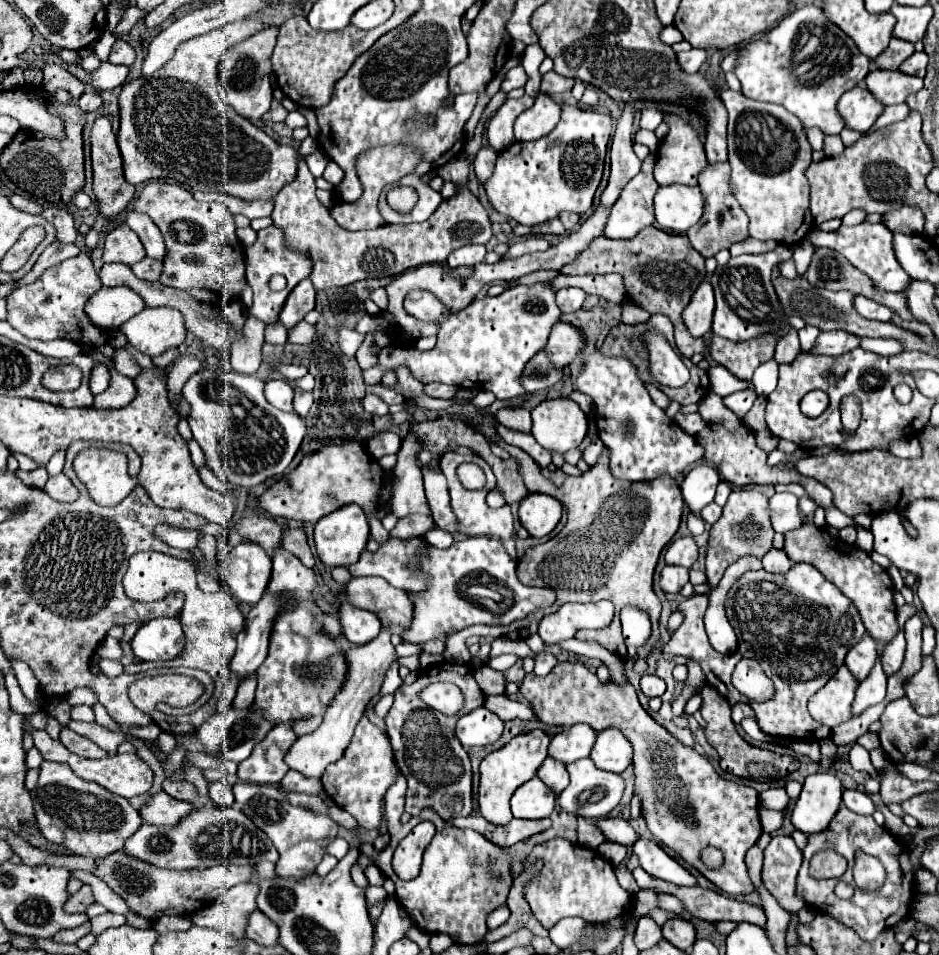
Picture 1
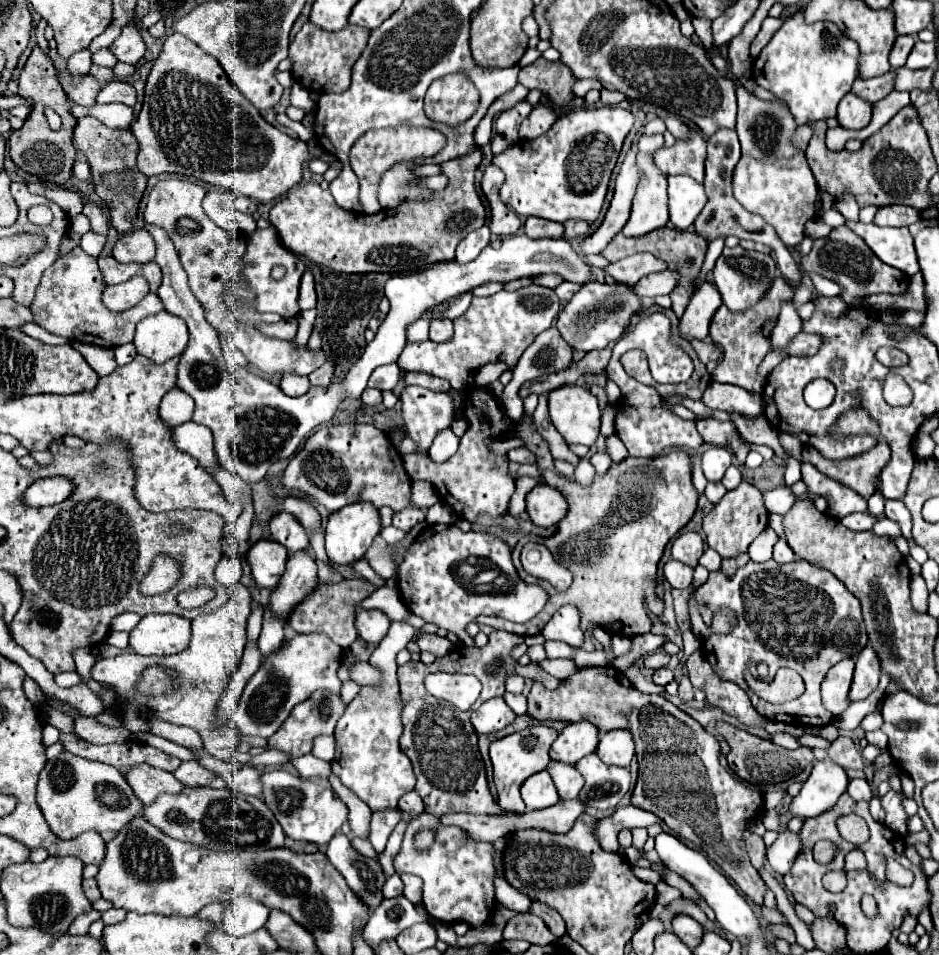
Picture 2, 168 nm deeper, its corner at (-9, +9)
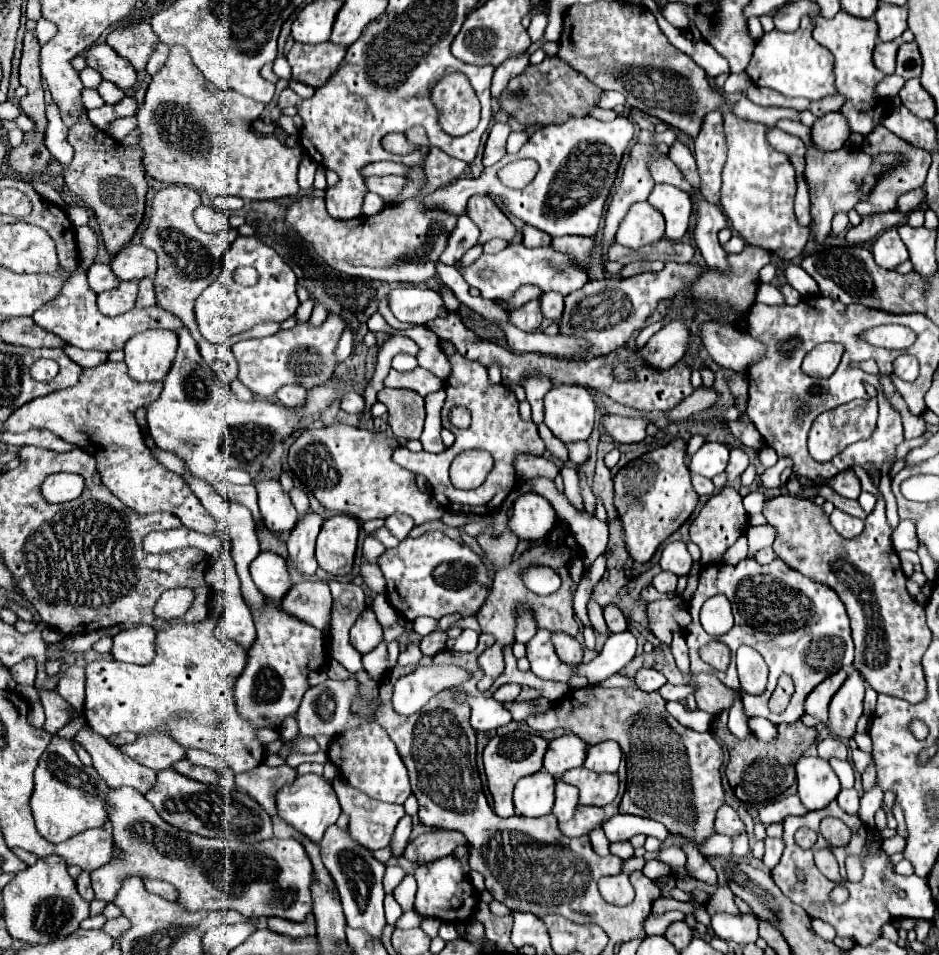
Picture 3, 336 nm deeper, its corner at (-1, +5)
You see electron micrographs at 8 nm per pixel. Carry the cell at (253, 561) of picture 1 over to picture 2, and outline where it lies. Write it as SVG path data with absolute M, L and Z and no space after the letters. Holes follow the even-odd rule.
M258 540L248 552L248 564L252 568L252 576L258 586L276 588L284 566L286 566L288 550L274 540Z

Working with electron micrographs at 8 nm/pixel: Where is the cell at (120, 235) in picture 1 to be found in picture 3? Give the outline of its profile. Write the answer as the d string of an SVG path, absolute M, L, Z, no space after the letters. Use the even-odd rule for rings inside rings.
M142 244L124 246L112 260L112 272L120 280L142 280L156 274L156 254Z

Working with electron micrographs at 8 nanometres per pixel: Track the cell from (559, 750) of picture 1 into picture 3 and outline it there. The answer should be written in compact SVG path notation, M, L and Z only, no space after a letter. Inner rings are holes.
M564 734L560 738L554 738L544 754L544 770L554 778L560 778L566 770L584 764L586 748L588 746L582 742L582 738L574 734Z

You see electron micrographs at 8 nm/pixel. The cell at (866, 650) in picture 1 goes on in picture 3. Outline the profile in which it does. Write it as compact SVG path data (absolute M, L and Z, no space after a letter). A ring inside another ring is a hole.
M852 668L850 676L842 684L842 688L834 694L830 704L830 718L826 726L840 738L852 738L856 734L856 722L862 716L862 700L864 700L866 680L862 674Z

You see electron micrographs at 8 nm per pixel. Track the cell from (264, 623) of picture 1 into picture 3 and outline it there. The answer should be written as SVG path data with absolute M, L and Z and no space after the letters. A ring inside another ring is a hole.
M312 512L304 520L296 524L296 528L290 532L286 544L288 544L288 570L298 576L304 574L316 574L318 562L314 556L314 542L318 536L318 530L322 526L322 518Z

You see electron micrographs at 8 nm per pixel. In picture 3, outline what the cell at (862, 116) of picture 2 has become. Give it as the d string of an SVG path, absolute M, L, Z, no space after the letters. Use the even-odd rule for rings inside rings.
M830 112L812 126L812 142L816 148L824 152L840 150L850 136L850 126L846 124L846 118L842 112Z

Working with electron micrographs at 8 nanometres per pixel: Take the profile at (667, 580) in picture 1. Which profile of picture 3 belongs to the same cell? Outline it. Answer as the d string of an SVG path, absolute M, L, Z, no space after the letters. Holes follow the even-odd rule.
M660 572L656 578L654 578L654 588L658 590L658 592L664 592L664 594L668 594L668 592L674 592L676 590L676 582L678 582L678 576L676 574L672 574L672 572Z

